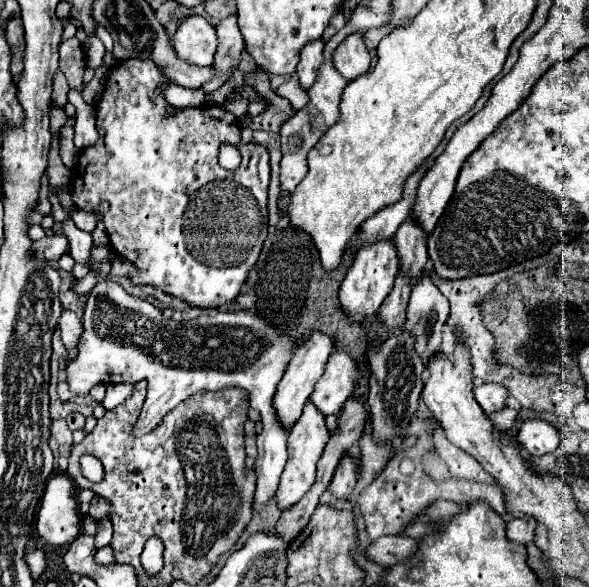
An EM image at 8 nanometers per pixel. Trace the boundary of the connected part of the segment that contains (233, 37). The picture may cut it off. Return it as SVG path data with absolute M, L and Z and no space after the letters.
M237 16L221 20L215 28L217 28L217 38L219 38L219 48L217 48L213 66L219 68L219 76L215 76L215 80L209 80L207 84L203 84L205 92L213 92L221 84L225 84L225 78L237 70L239 56L245 50L245 42L243 42L243 36L241 36L241 30L237 24Z

